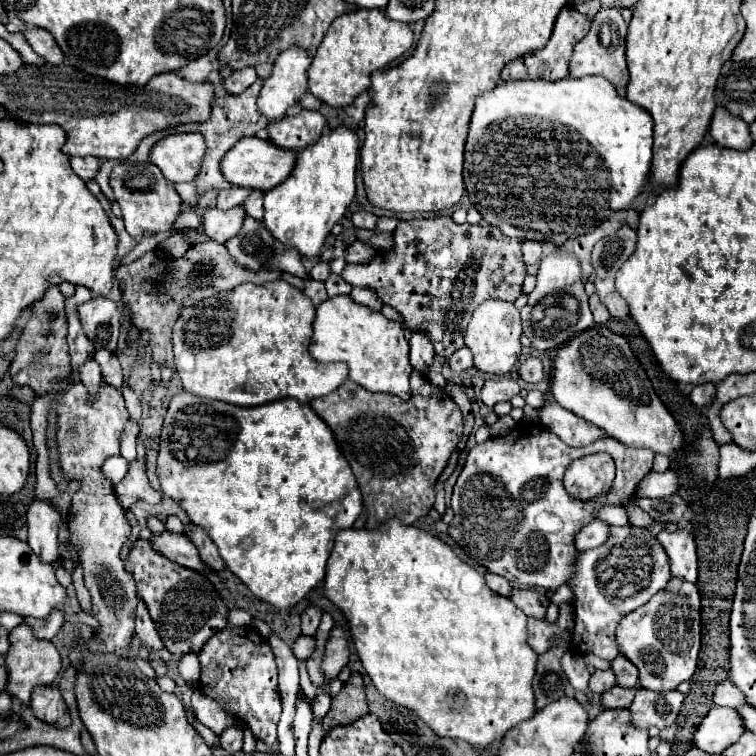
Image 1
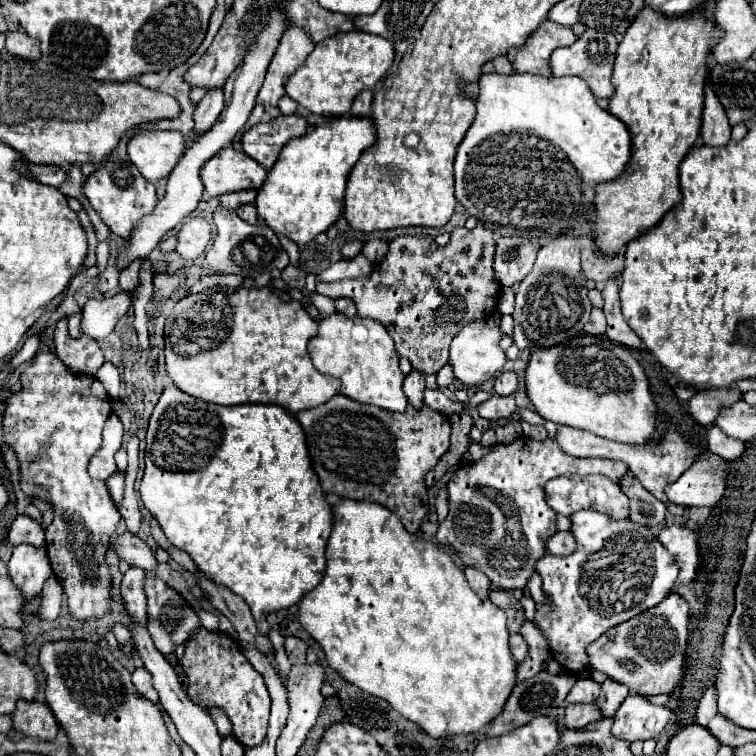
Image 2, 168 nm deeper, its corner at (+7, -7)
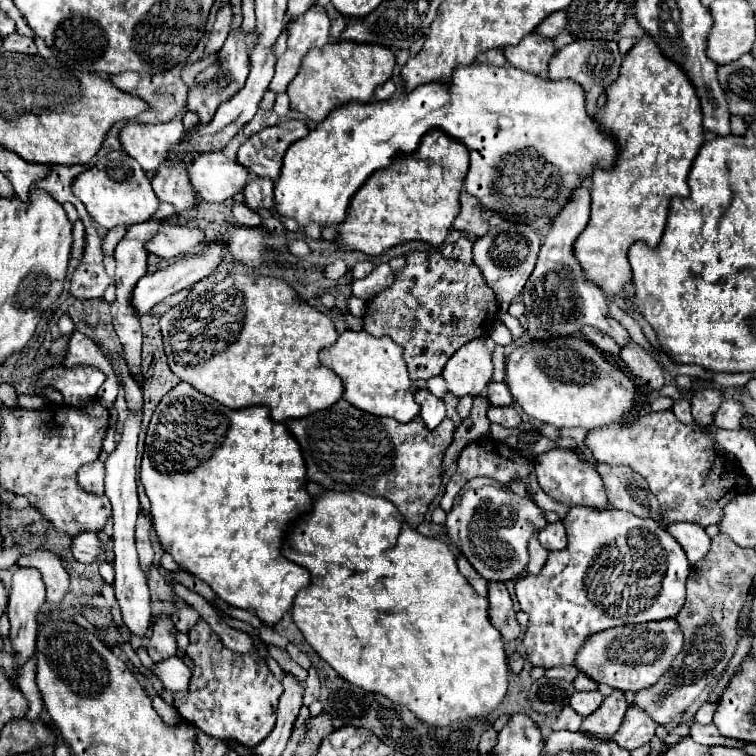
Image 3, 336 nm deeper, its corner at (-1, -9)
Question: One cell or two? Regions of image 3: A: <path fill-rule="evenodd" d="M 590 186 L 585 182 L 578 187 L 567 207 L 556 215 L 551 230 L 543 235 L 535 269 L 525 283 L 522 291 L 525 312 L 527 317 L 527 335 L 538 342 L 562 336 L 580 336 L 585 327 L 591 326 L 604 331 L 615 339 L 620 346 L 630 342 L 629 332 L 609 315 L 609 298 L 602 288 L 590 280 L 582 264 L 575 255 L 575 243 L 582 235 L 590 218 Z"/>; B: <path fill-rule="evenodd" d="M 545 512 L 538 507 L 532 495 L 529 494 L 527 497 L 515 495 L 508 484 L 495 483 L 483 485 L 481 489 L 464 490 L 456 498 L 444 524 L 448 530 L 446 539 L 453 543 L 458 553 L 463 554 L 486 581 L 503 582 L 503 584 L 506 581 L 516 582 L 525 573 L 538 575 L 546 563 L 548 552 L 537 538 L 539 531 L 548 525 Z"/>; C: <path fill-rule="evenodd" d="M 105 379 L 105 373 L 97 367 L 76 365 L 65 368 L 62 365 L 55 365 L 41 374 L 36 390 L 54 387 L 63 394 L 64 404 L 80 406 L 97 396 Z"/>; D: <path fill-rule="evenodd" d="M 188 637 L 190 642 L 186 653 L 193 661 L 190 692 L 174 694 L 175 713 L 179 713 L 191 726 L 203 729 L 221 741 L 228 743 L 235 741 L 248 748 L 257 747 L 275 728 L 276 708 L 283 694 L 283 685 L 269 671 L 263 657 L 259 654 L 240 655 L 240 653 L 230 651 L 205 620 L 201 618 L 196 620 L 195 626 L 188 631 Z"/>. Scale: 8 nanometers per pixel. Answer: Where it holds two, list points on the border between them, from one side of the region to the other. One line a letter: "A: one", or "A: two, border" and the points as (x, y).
A: one
B: two, border (536, 537), (534, 536), (527, 545), (529, 558), (525, 572)
C: one
D: one

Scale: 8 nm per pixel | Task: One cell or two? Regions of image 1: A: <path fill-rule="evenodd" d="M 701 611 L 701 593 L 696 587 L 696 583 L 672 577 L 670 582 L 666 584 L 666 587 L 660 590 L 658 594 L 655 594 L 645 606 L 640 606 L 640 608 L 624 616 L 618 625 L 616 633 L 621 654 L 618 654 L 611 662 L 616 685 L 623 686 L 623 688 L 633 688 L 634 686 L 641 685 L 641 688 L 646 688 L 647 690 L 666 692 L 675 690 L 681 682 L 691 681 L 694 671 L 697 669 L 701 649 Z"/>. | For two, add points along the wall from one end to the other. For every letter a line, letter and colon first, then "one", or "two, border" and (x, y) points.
A: two, border (621, 653), (638, 670), (639, 684)

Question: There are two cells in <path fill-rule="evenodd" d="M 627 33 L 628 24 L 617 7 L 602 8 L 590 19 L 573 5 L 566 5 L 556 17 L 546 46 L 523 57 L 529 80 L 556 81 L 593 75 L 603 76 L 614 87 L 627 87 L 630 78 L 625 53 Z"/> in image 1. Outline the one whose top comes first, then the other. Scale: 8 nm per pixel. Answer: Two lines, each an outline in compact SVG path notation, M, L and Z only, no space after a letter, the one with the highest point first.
M573 5L564 6L564 8L560 10L560 13L558 13L558 17L556 17L556 23L554 23L552 34L546 46L540 50L535 50L535 52L525 54L523 57L529 80L556 81L569 78L571 55L574 52L576 44L581 42L586 34L588 34L588 31L590 31L590 25L591 19L578 12L578 10L575 10Z
M600 9L591 19L590 31L574 48L569 65L570 77L603 76L614 87L627 87L630 78L625 53L627 33L628 24L624 22L620 9Z

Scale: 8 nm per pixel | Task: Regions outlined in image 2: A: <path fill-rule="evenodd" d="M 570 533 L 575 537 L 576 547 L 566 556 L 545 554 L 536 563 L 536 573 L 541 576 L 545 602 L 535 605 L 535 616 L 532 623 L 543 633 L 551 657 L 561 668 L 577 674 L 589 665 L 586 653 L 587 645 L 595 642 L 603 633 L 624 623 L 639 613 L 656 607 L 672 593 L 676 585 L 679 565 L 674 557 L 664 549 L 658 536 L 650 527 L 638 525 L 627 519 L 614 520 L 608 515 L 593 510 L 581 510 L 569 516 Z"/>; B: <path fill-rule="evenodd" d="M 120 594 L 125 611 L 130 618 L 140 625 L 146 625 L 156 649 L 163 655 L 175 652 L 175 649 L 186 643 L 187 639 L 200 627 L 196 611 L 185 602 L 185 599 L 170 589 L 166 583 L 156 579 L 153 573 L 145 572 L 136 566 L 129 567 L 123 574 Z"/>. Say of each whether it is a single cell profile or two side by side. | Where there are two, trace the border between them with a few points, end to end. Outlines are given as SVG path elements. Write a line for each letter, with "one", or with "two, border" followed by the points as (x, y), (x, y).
A: one
B: two, border (148, 573), (143, 581), (146, 624)

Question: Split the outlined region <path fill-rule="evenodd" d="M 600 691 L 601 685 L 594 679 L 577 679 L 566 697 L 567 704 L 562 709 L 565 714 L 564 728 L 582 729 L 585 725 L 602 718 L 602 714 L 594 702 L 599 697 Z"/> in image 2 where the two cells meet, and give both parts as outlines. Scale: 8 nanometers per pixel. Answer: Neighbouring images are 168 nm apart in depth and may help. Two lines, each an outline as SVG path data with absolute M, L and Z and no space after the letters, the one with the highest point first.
M592 678L577 679L573 688L566 697L568 704L588 704L594 703L599 692L601 691L600 683L595 682Z
M595 702L588 704L567 703L562 710L565 714L563 725L566 729L582 729L585 725L599 721L602 718Z

